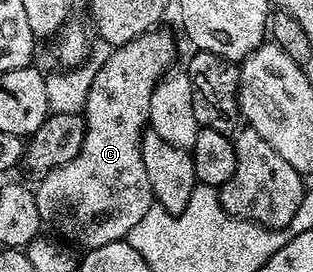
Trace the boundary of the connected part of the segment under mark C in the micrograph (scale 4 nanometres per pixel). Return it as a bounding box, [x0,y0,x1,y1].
[34,30,176,250]

